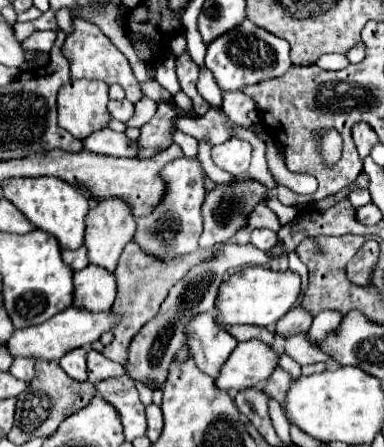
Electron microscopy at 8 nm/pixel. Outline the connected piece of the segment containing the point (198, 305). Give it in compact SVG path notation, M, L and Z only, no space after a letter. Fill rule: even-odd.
M229 246L221 250L221 256L215 256L213 260L209 260L209 264L199 264L197 268L193 268L183 280L179 280L167 294L167 298L163 300L157 316L153 320L149 320L131 340L129 348L127 348L127 364L125 370L127 374L147 386L155 386L159 388L165 380L167 380L167 368L173 360L173 356L177 354L179 348L183 348L187 342L185 338L185 330L189 326L189 322L203 312L213 310L215 306L215 298L217 298L217 290L223 282L223 274L227 270L231 270L233 266L245 266L245 264L271 264L275 258L271 258L267 252L255 248L255 246Z

